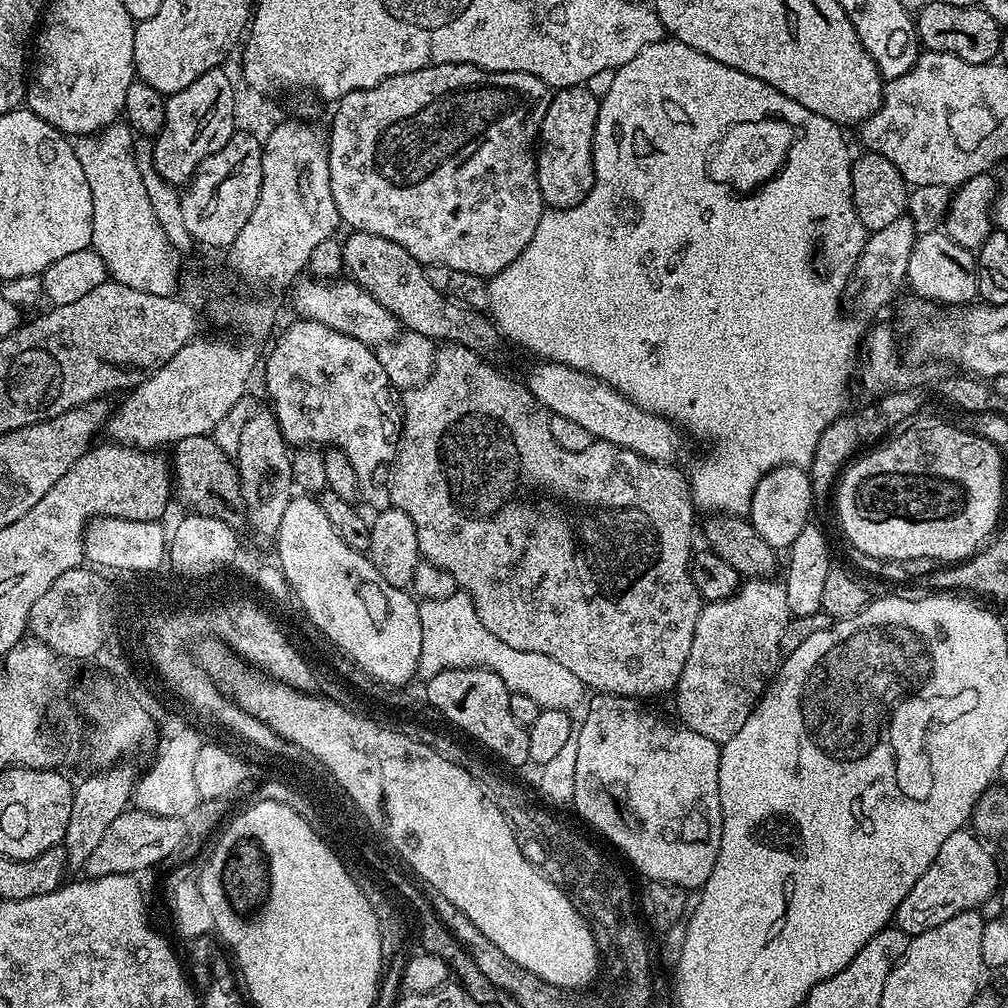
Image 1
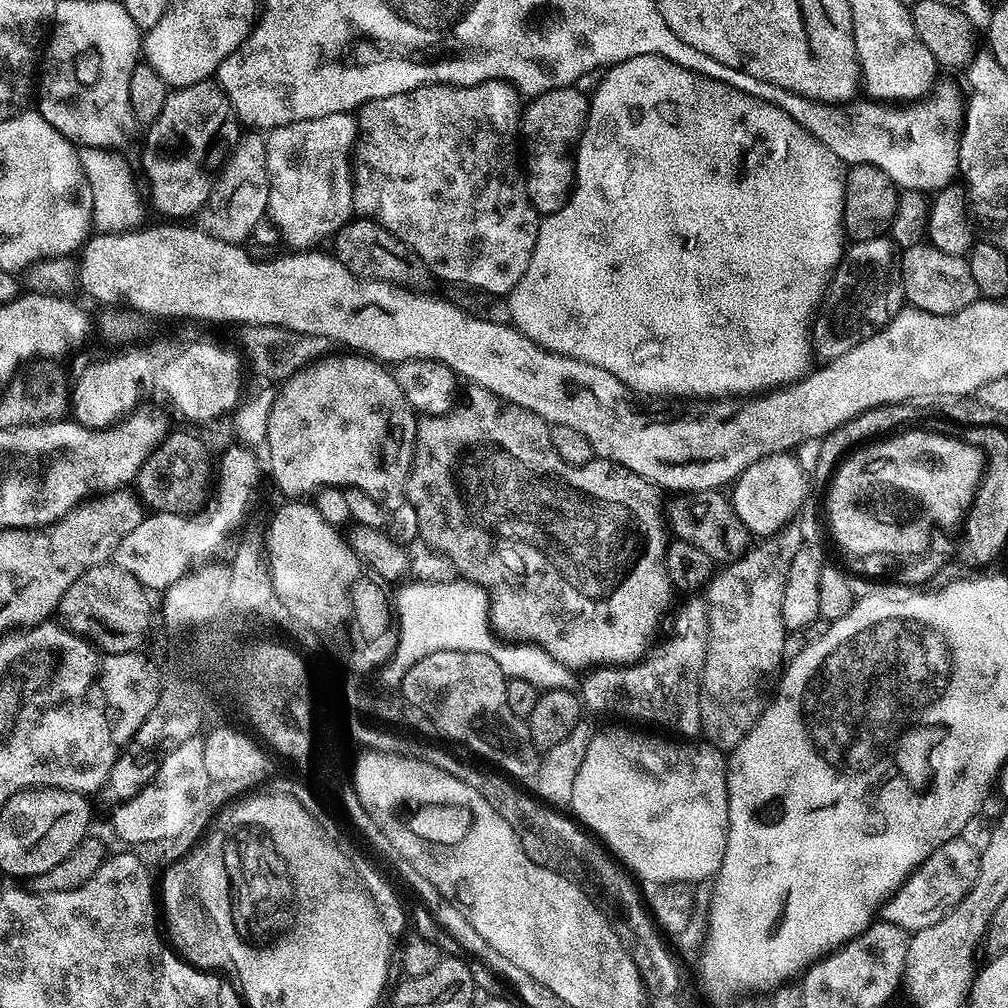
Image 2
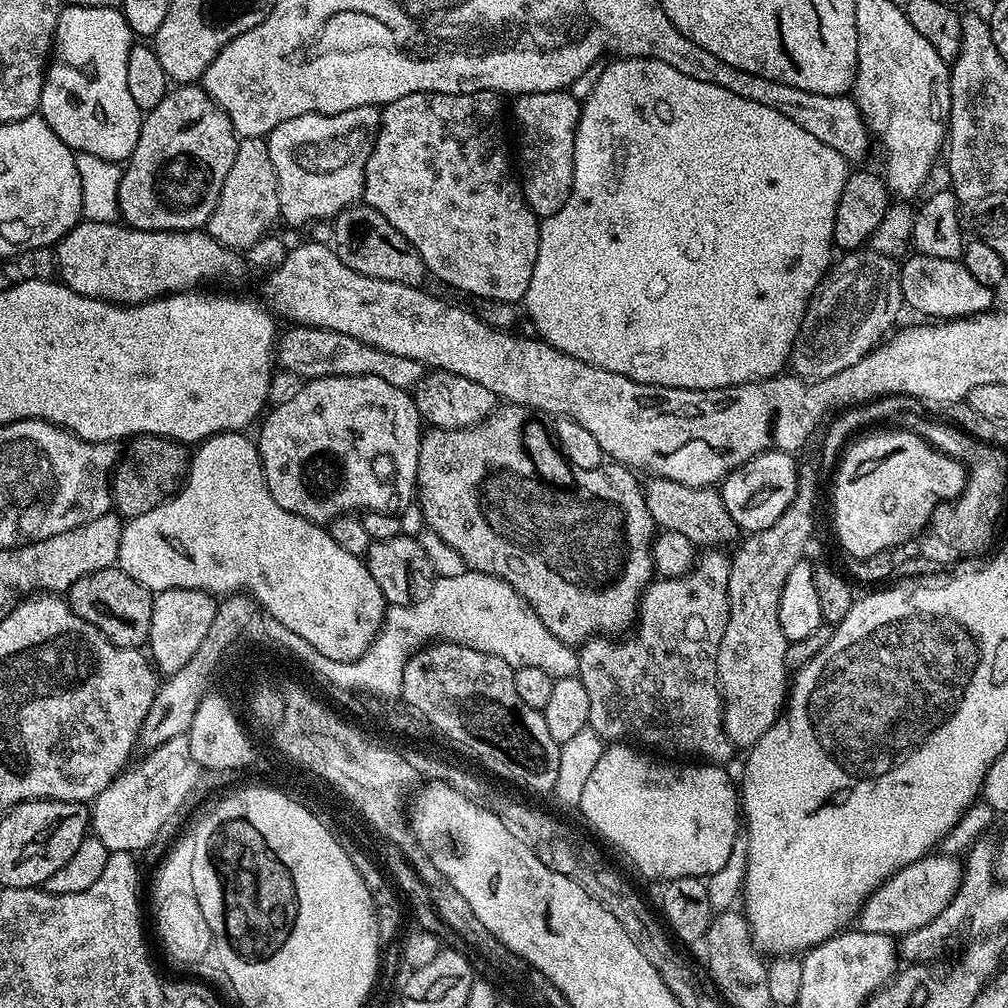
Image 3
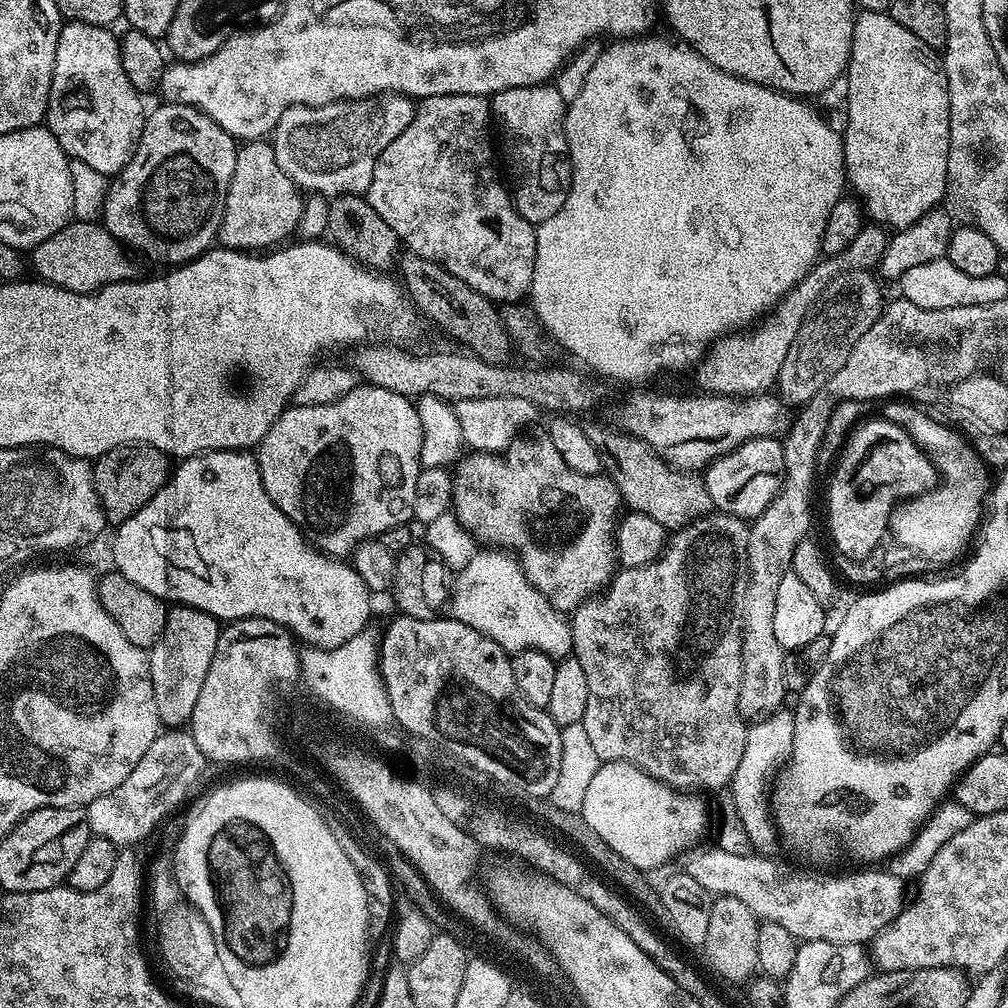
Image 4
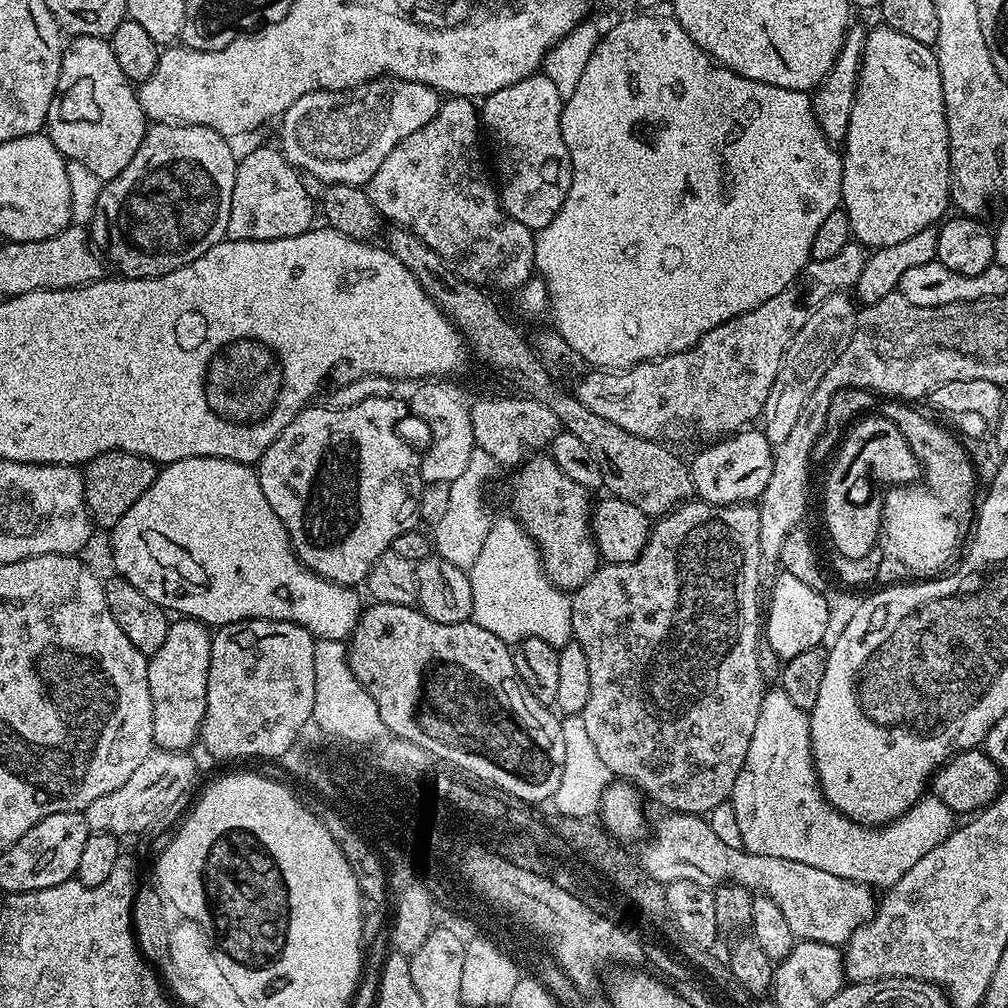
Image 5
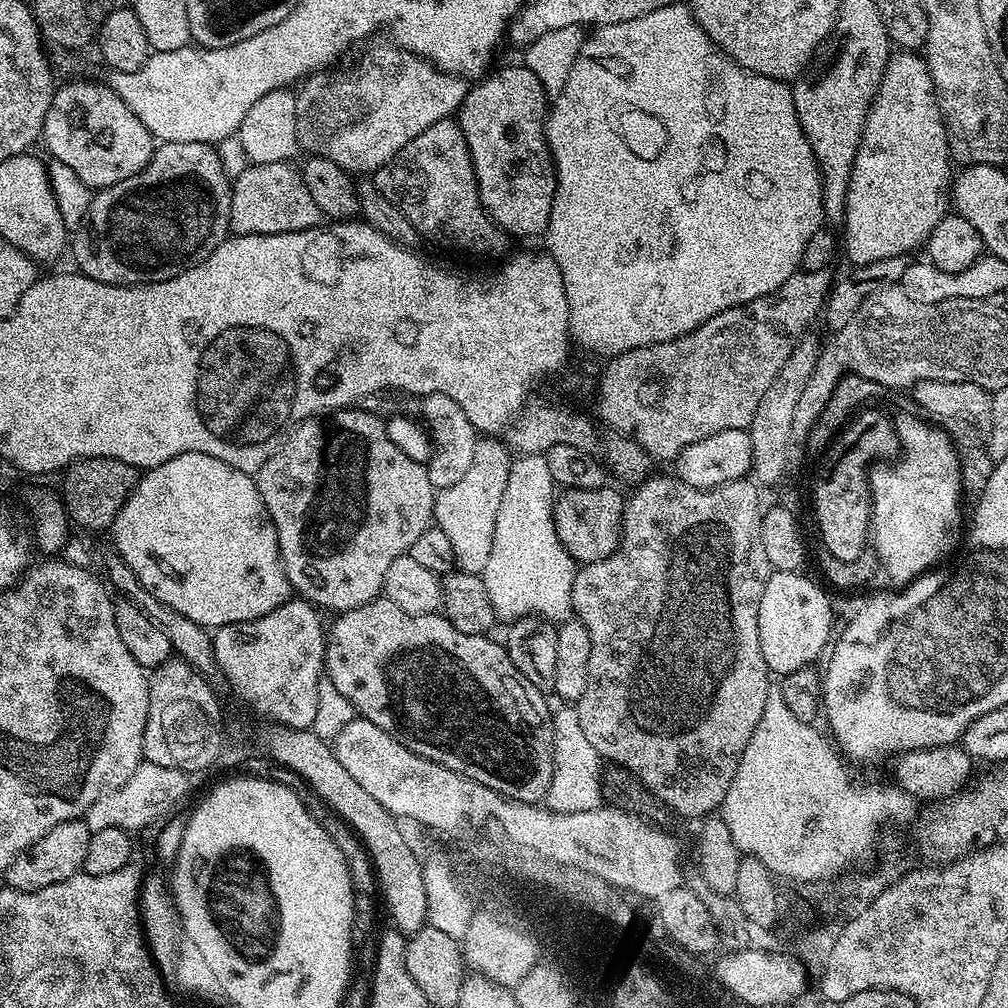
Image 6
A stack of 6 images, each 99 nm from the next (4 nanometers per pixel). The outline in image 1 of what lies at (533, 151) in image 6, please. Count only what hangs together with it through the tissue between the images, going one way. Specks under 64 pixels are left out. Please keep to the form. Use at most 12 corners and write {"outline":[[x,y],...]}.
{"outline":[[553,91],[536,152],[549,209],[573,208],[596,181],[600,97]]}

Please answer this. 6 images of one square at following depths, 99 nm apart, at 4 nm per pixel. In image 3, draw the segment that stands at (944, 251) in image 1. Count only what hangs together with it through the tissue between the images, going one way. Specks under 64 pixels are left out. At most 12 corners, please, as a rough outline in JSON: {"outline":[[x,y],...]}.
{"outline":[[912,254],[900,295],[921,317],[958,320],[993,307],[960,260]]}

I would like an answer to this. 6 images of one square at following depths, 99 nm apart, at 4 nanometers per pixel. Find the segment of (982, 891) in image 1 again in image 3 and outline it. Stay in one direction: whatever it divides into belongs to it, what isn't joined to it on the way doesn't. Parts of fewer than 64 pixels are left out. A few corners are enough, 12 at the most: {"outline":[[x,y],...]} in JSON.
{"outline":[[955,855],[899,868],[860,908],[859,931],[902,938],[964,881]]}

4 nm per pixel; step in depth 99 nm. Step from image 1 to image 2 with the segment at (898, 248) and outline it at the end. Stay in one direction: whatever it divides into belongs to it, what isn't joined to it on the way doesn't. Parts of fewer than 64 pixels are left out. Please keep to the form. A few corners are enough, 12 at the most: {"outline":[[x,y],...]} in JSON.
{"outline":[[896,241],[849,243],[812,332],[826,358],[905,304]]}

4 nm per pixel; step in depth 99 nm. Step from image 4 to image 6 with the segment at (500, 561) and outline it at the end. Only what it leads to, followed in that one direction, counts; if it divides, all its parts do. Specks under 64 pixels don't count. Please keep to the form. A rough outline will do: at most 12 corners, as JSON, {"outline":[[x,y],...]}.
{"outline":[[543,454],[517,455],[482,574],[501,621],[573,619]]}

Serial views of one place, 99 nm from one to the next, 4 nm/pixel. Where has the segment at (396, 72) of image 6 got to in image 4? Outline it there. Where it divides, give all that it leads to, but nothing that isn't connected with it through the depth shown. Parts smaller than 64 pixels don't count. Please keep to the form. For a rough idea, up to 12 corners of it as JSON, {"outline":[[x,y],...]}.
{"outline":[[399,94],[295,104],[270,143],[297,188],[364,194],[412,121]]}

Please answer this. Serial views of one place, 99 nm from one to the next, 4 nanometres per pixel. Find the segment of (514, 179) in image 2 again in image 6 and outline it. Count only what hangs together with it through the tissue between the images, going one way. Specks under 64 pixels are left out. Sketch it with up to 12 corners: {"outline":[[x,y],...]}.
{"outline":[[455,119],[374,183],[425,241],[509,255]]}

